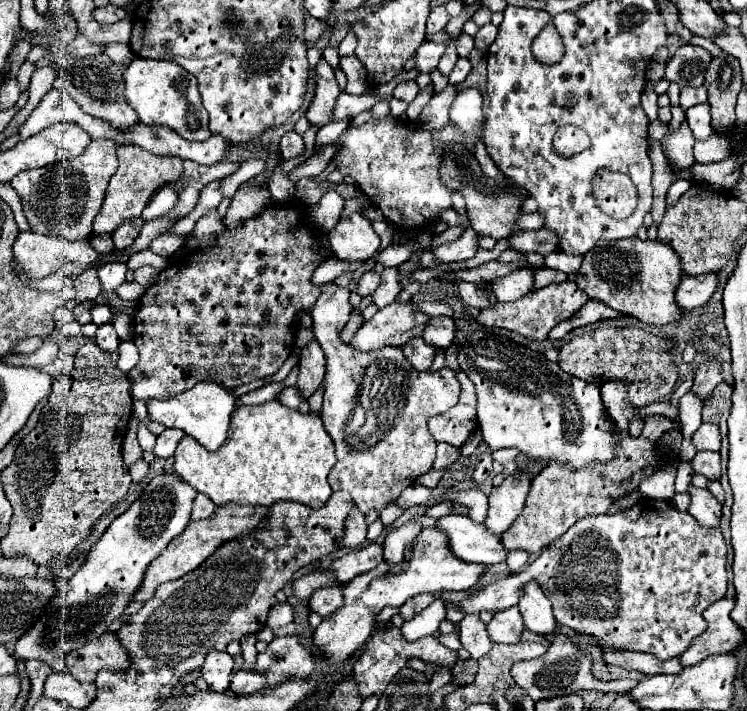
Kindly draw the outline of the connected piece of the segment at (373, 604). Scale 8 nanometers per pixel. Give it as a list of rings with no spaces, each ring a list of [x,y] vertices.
[[[435,526],[423,528],[421,534],[413,542],[413,556],[405,564],[397,564],[393,568],[387,566],[387,562],[381,562],[379,568],[373,568],[357,578],[353,578],[349,584],[343,584],[343,596],[345,604],[339,608],[333,616],[325,618],[321,626],[313,632],[313,644],[321,650],[327,666],[325,674],[333,676],[337,668],[363,644],[373,632],[375,616],[385,606],[401,606],[409,598],[425,592],[441,592],[441,590],[471,590],[479,578],[485,574],[487,566],[483,564],[467,564],[465,560],[459,560],[457,556],[451,556],[451,550],[447,548],[447,536],[439,532]]]

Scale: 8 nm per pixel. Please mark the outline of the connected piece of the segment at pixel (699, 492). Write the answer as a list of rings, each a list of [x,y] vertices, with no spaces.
[[[689,486],[689,514],[703,526],[703,528],[719,528],[721,524],[721,502],[707,490],[707,488],[695,488]]]

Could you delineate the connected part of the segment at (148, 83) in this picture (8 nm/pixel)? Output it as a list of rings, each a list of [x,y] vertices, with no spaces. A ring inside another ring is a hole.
[[[135,58],[123,72],[125,100],[137,112],[139,120],[147,126],[169,126],[185,140],[203,142],[211,136],[207,124],[207,110],[201,106],[197,80],[175,62]]]

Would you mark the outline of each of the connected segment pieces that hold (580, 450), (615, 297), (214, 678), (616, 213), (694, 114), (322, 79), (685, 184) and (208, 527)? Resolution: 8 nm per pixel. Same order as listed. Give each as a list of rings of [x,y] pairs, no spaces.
[[[473,332],[459,350],[459,366],[475,384],[477,392],[477,422],[485,444],[491,450],[499,448],[519,448],[529,458],[559,460],[575,468],[587,466],[591,462],[609,462],[615,458],[615,446],[619,434],[611,430],[615,426],[605,410],[599,396],[599,384],[589,384],[565,374],[559,364],[549,362],[543,354],[533,352],[517,342],[503,336],[493,336],[489,332]]]
[[[615,240],[599,242],[591,252],[583,256],[583,264],[577,272],[577,284],[591,300],[599,300],[621,314],[633,316],[645,324],[671,324],[679,322],[683,310],[675,304],[675,288],[683,276],[679,254],[663,242],[651,240]]]
[[[213,650],[207,654],[201,674],[213,692],[225,692],[231,684],[233,674],[233,658],[227,652]]]
[[[601,170],[593,178],[593,196],[603,212],[613,218],[625,218],[637,206],[637,192],[625,174]]]
[[[697,104],[685,112],[687,124],[695,136],[695,140],[707,140],[713,134],[711,128],[711,116],[709,116],[709,104]]]
[[[325,60],[319,62],[319,66],[315,68],[315,74],[317,74],[317,88],[315,88],[313,102],[305,116],[313,126],[321,128],[321,126],[333,122],[333,108],[335,108],[335,100],[341,90],[339,90],[333,70],[329,68],[329,64]]]
[[[683,178],[675,180],[675,182],[669,186],[669,190],[667,190],[667,206],[675,204],[675,202],[681,198],[681,194],[687,192],[689,188],[691,188],[691,180],[683,180]]]
[[[225,504],[225,506],[217,506],[215,514],[205,518],[205,520],[195,520],[191,524],[187,524],[187,532],[181,532],[175,540],[171,540],[171,544],[149,564],[147,568],[147,576],[143,578],[143,584],[139,586],[139,592],[135,592],[133,602],[147,602],[157,586],[161,586],[163,582],[169,580],[177,580],[183,574],[195,570],[211,552],[215,552],[223,542],[231,540],[231,538],[239,538],[245,536],[249,532],[253,532],[253,528],[259,524],[259,520],[267,514],[265,506],[239,506],[239,504]]]

